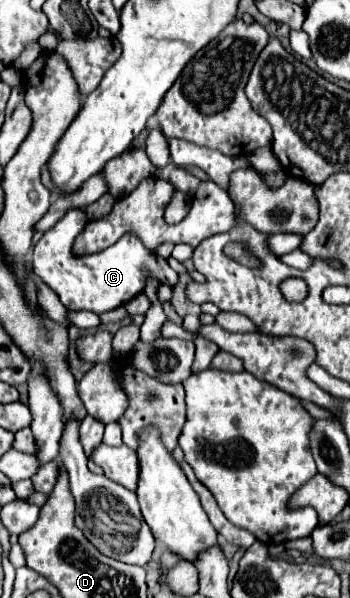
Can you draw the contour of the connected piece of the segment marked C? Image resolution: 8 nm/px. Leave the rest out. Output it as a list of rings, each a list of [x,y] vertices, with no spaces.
[[[69,210],[51,230],[33,248],[33,272],[49,288],[57,292],[63,306],[69,310],[91,310],[95,314],[113,310],[127,304],[131,298],[143,292],[149,278],[155,278],[159,284],[173,286],[177,282],[175,270],[161,258],[157,258],[137,236],[123,236],[115,246],[105,248],[103,252],[75,258],[71,254],[71,244],[87,224],[87,214],[83,210]]]

